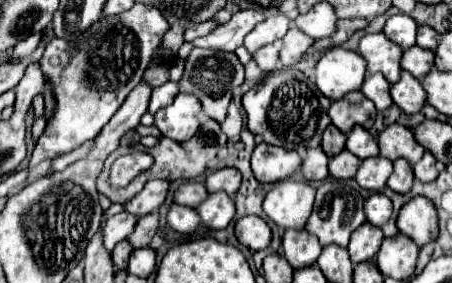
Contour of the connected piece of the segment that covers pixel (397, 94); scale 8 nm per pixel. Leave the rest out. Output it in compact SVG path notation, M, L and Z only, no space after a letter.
M401 70L401 80L391 86L391 98L405 114L419 112L427 100L421 82L407 70Z

